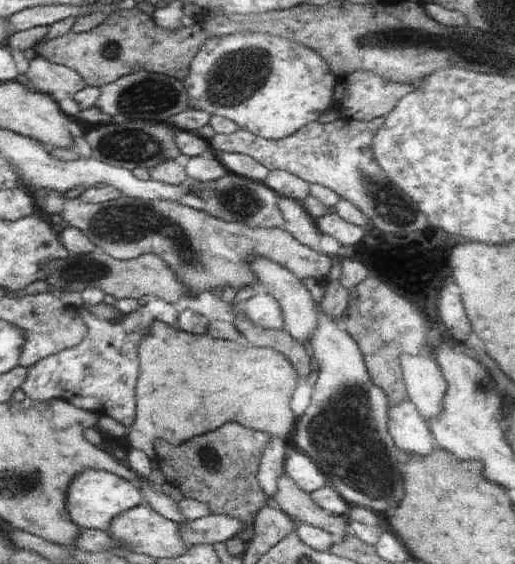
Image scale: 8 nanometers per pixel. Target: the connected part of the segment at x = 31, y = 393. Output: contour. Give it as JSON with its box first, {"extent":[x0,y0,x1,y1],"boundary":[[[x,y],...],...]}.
{"extent":[20,298,178,427],"boundary":[[[161,298],[151,299],[127,314],[124,319],[117,321],[108,322],[102,317],[96,318],[85,309],[85,306],[78,310],[88,327],[84,340],[71,349],[40,359],[33,367],[27,368],[26,380],[20,388],[27,398],[37,402],[65,399],[79,408],[89,407],[96,414],[109,415],[121,425],[129,427],[133,425],[136,417],[135,383],[139,379],[139,329],[149,329],[155,320],[175,325],[178,312],[173,304]]]}

